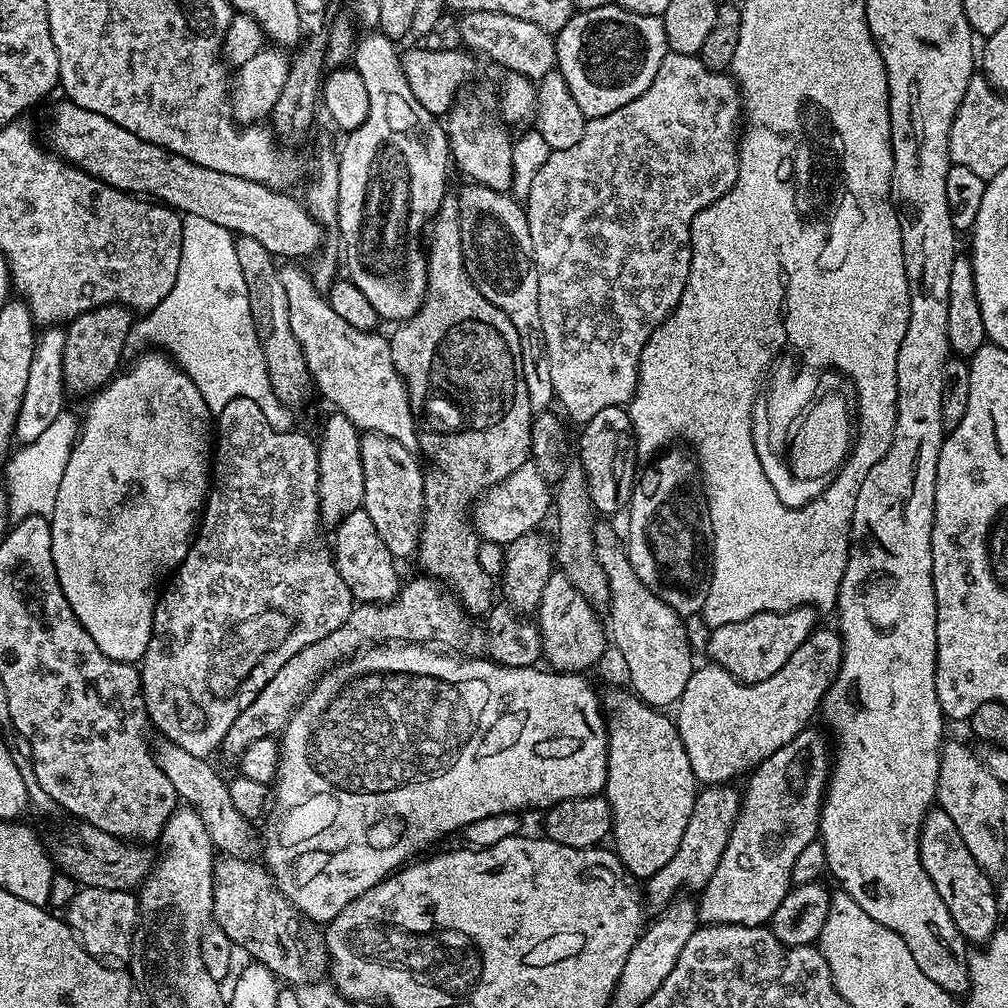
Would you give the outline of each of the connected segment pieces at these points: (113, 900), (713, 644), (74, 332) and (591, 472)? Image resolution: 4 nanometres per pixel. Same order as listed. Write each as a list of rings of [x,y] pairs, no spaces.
[[[101,888],[79,889],[80,893],[68,904],[68,916],[66,923],[72,931],[73,937],[78,941],[81,948],[85,948],[91,956],[103,958],[108,962],[120,960],[129,955],[132,950],[132,936],[136,933],[136,921],[138,919],[138,900],[132,892],[122,890],[102,890]]]
[[[805,606],[792,608],[789,612],[759,612],[742,622],[718,626],[707,633],[707,659],[743,684],[766,682],[766,678],[778,674],[794,650],[798,650],[798,646],[805,644],[809,636],[817,631],[816,616],[818,612],[815,607]]]
[[[123,304],[98,306],[70,321],[66,328],[66,350],[62,354],[62,374],[64,387],[71,395],[73,392],[76,396],[87,397],[117,375],[121,367],[120,359],[126,356],[133,323],[133,309],[126,308]]]
[[[606,406],[606,410],[594,414],[594,418],[587,420],[579,429],[580,431],[580,456],[578,463],[586,474],[586,486],[590,490],[590,502],[597,513],[612,516],[615,512],[623,513],[632,498],[633,481],[628,481],[628,475],[632,472],[632,452],[634,456],[634,437],[632,435],[632,423],[628,417],[628,409],[624,406]]]

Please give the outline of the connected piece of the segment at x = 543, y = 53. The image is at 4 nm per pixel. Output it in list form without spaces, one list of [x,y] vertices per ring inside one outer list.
[[[466,12],[459,17],[459,22],[461,45],[477,57],[485,56],[501,64],[508,72],[517,72],[528,80],[539,82],[556,68],[553,33],[542,30],[542,26],[534,26],[534,22],[526,22],[526,18],[514,18],[501,12]]]

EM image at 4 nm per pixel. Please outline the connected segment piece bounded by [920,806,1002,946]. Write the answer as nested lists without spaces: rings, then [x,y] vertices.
[[[939,806],[933,807],[924,817],[924,825],[920,827],[920,861],[930,878],[934,882],[934,890],[946,902],[946,910],[950,910],[950,918],[954,918],[954,926],[958,926],[960,935],[972,946],[983,946],[993,939],[996,932],[996,919],[1002,916],[1000,907],[996,905],[996,888],[993,877],[984,872],[982,866],[974,860],[966,848],[958,827],[946,812]]]

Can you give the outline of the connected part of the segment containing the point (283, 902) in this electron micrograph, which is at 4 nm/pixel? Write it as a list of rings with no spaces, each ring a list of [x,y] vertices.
[[[220,858],[215,861],[212,873],[212,914],[214,924],[232,939],[233,945],[245,948],[251,959],[257,964],[265,964],[273,974],[285,985],[299,986],[302,984],[323,981],[330,968],[328,947],[324,945],[321,933],[308,928],[304,932],[304,940],[300,937],[300,911],[292,905],[276,888],[275,883],[263,865],[252,865],[248,858]]]

